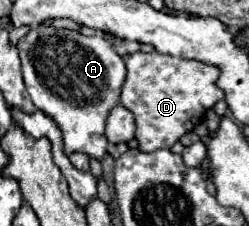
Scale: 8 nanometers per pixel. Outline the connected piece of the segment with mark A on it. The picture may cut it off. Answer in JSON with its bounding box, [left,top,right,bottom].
[18,25,126,159]

